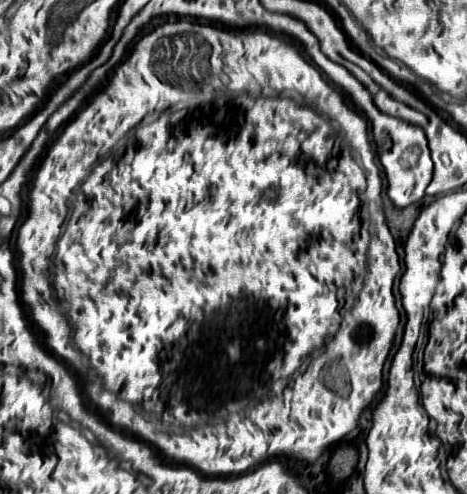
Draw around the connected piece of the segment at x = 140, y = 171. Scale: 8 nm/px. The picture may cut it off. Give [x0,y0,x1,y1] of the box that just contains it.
[16,20,400,477]

